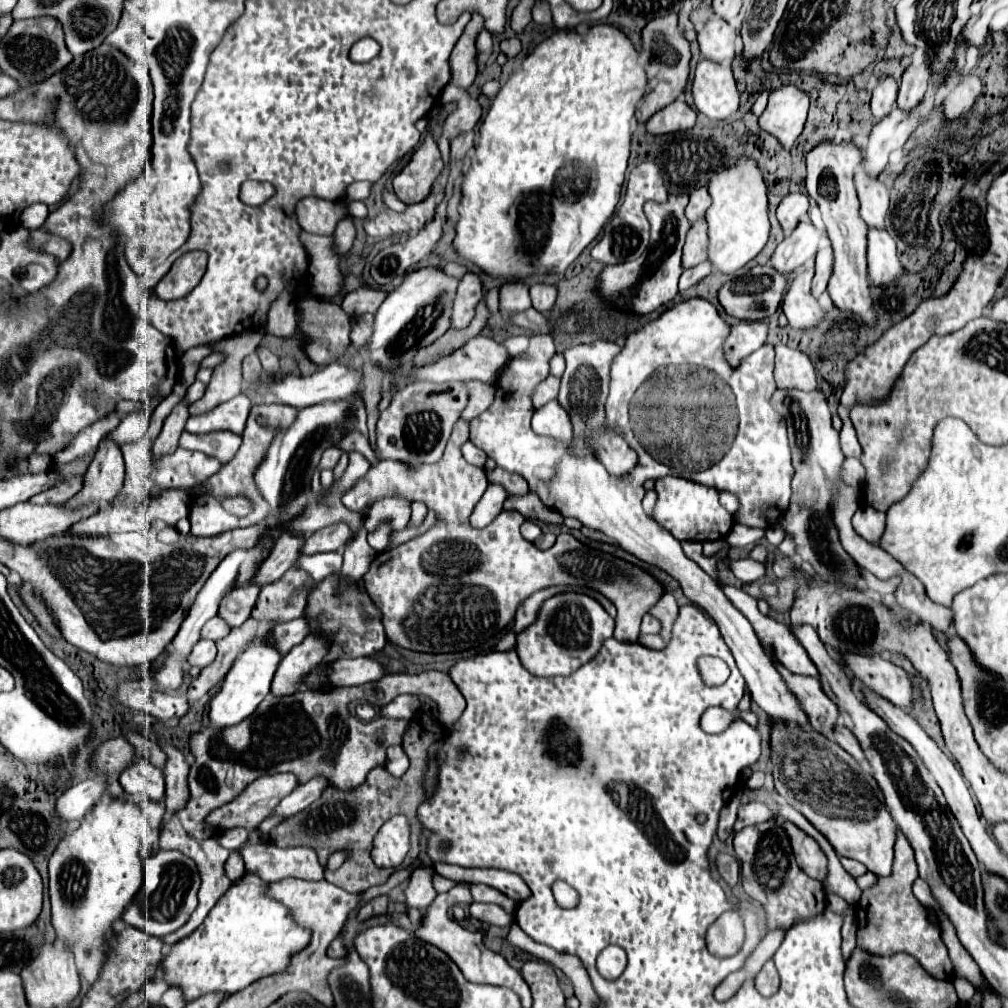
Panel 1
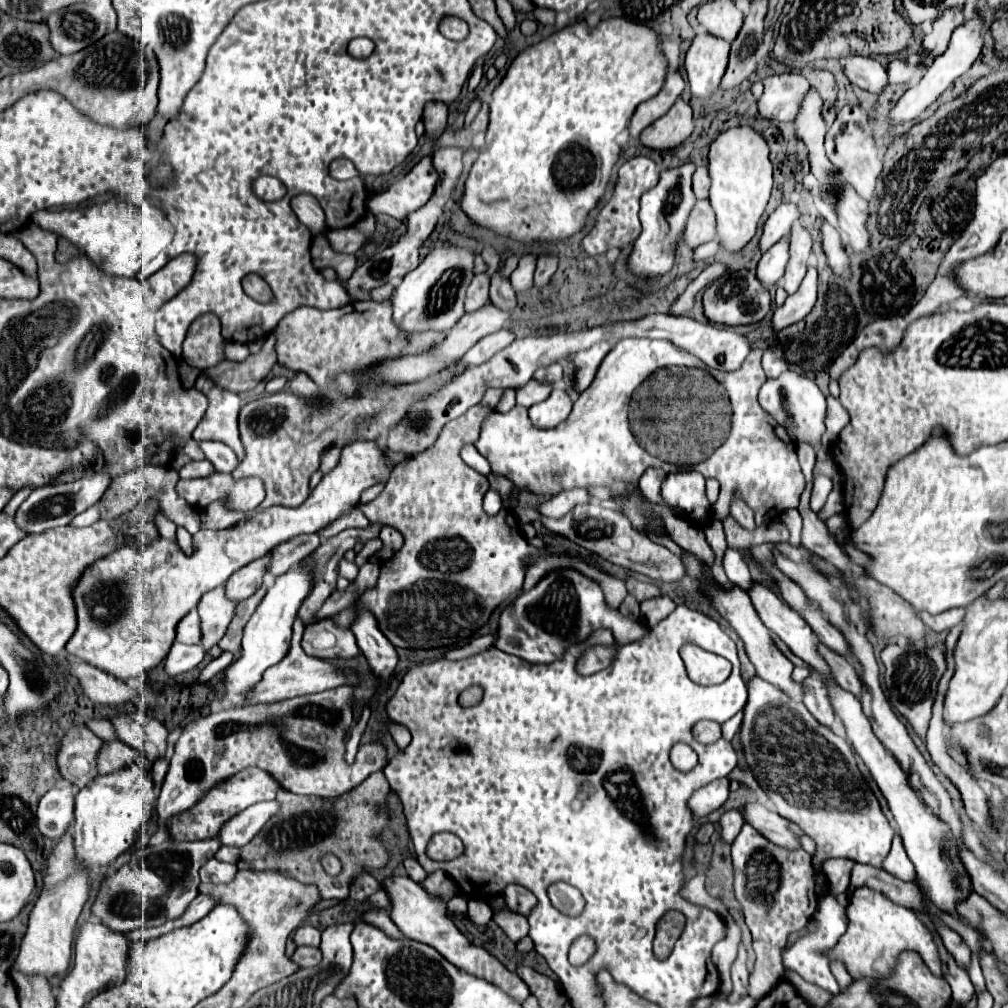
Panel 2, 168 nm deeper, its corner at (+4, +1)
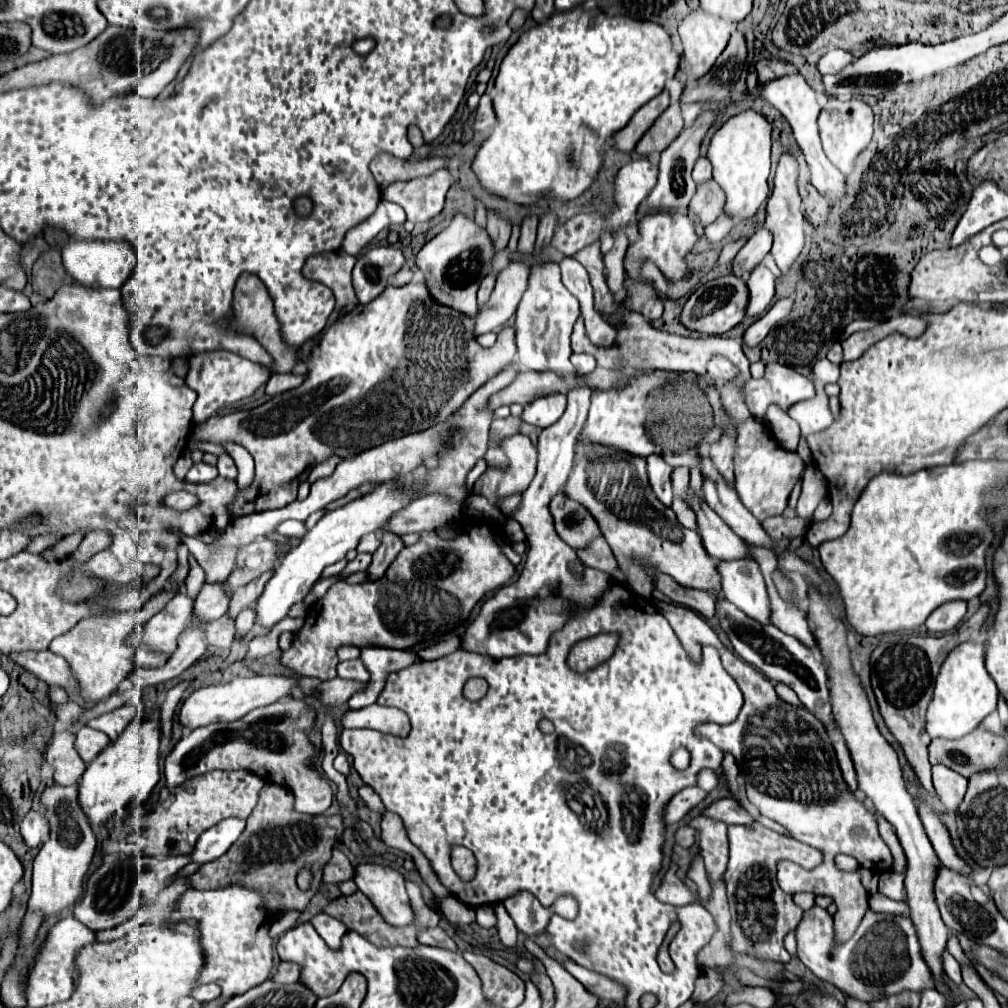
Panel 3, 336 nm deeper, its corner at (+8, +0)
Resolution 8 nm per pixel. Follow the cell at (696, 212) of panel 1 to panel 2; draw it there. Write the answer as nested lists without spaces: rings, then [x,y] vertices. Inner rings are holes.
[[[699,166],[693,174],[693,192],[697,194],[699,200],[709,196],[709,186],[711,186],[711,178],[707,172],[707,166]]]

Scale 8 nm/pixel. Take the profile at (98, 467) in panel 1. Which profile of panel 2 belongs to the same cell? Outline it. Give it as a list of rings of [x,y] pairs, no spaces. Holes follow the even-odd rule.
[[[89,474],[69,484],[49,484],[43,488],[37,488],[29,494],[29,498],[19,506],[15,514],[15,524],[25,530],[27,534],[43,534],[57,526],[67,526],[77,514],[91,508],[95,502],[101,500],[103,492],[109,488],[111,478],[107,474]]]

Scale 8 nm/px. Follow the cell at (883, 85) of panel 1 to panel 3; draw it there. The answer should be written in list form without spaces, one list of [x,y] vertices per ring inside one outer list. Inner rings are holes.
[[[831,49],[821,57],[821,61],[817,63],[817,69],[823,75],[829,75],[829,73],[833,75],[835,71],[841,71],[841,67],[847,67],[849,63],[853,63],[853,59],[855,57],[843,49]]]

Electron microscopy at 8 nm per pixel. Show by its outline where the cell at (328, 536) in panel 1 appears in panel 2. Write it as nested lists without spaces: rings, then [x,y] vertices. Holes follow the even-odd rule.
[[[301,534],[289,542],[283,542],[281,546],[275,546],[271,552],[271,562],[267,566],[267,572],[273,576],[287,572],[289,568],[297,566],[303,558],[307,558],[311,552],[315,552],[319,544],[321,538],[317,534]]]

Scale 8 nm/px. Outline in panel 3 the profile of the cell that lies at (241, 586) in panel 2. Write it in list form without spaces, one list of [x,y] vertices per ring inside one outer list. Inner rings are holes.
[[[205,583],[197,595],[193,615],[213,621],[213,619],[219,619],[227,613],[229,603],[231,603],[231,599],[229,599],[223,583]]]

